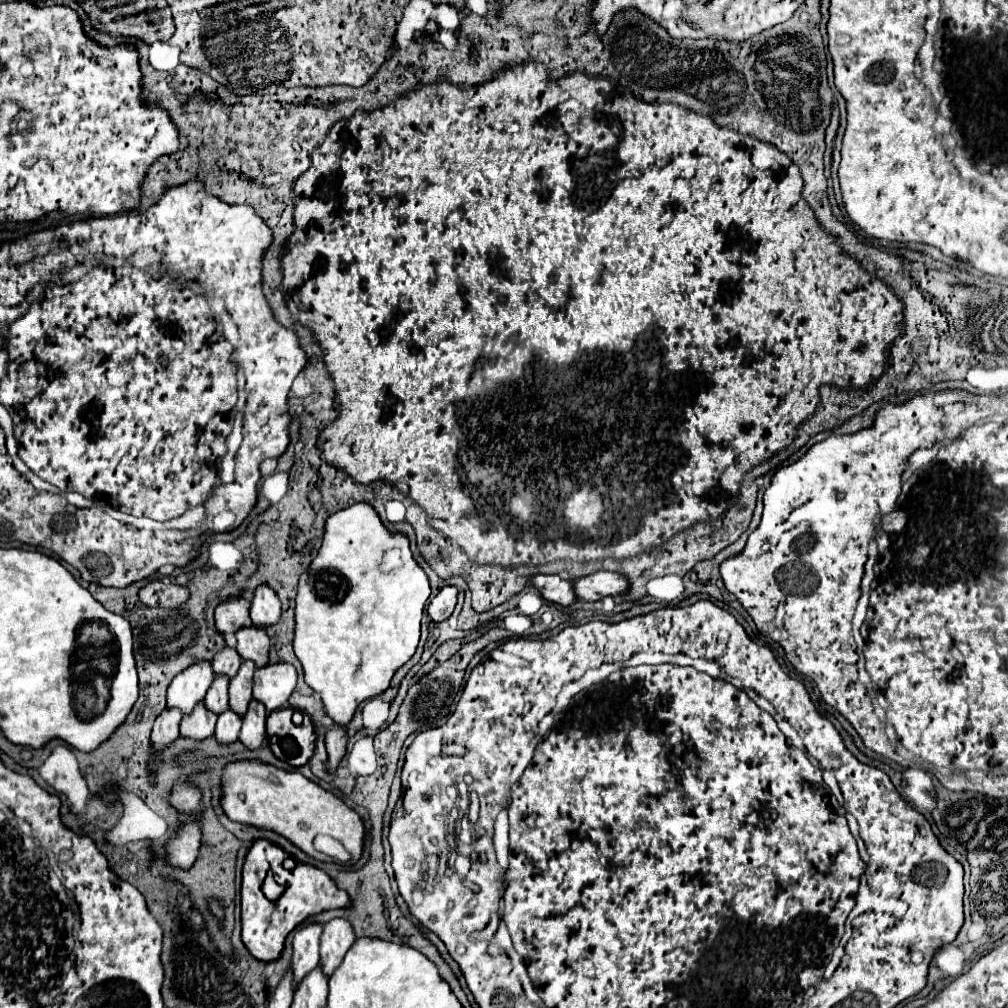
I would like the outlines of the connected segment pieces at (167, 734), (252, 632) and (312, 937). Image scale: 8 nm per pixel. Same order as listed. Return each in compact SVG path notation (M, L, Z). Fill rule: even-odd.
M164 709L164 713L160 713L160 717L156 717L154 729L152 729L152 741L156 745L154 747L156 751L166 747L180 735L178 733L180 719L182 719L182 713L178 709Z
M250 625L250 627L238 629L236 639L238 639L236 649L242 659L252 659L256 667L262 667L268 663L270 641L268 641L266 629L256 629L256 625Z
M310 923L294 935L294 955L292 955L294 985L318 965L320 933L322 933L322 923Z

